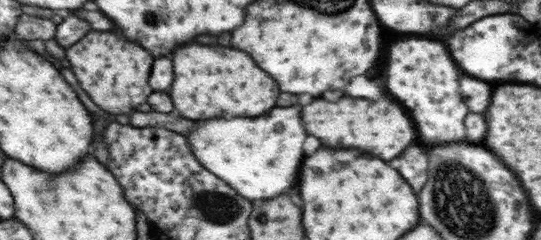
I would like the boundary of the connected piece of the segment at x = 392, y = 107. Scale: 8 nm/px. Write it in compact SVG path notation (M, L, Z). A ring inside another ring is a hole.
M339 98L337 102L313 100L301 108L305 124L309 124L309 136L319 138L323 146L329 148L357 148L377 156L379 160L395 158L413 140L415 132L403 110L391 100L359 100L359 98Z

